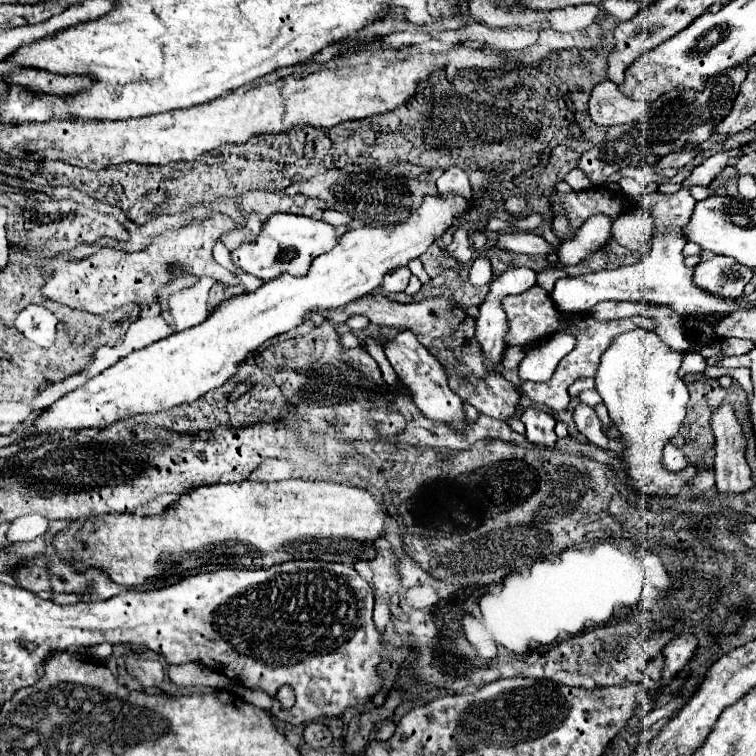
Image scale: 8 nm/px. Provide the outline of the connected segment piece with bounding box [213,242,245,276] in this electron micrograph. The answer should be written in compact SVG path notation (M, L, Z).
M217 242L217 244L215 244L215 248L213 248L213 258L218 264L221 264L223 268L227 268L229 272L233 272L233 274L237 274L237 276L245 274L245 272L241 272L241 268L237 268L237 266L233 264L229 250L227 250L221 242Z

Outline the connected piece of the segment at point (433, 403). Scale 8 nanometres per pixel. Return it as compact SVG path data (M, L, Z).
M406 330L403 334L397 334L391 342L385 344L385 354L395 372L399 374L399 380L409 388L409 394L413 398L413 404L421 410L421 414L429 420L445 422L457 430L461 430L467 422L465 410L463 410L463 400L447 386L447 376L441 364L421 346L421 342L415 338L415 334Z

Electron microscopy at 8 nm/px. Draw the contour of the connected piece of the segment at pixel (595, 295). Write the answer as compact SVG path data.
M689 178L685 186L679 192L663 194L659 190L651 192L651 216L653 216L653 250L647 258L639 260L633 266L623 266L617 270L601 270L593 274L581 274L581 276L565 276L555 282L555 288L551 292L551 300L555 302L557 310L563 314L581 314L589 312L597 302L603 300L631 300L631 302L655 302L655 304L667 304L671 306L679 316L697 316L697 318L711 318L719 320L725 314L735 312L743 302L741 300L723 300L717 296L709 296L701 288L693 284L693 270L683 264L683 226L689 222L689 216L693 214L695 200L689 194L689 184L707 186L713 178Z

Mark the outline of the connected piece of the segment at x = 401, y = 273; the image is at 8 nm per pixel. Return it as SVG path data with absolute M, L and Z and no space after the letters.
M397 268L397 270L393 270L393 272L389 272L389 274L385 276L381 288L383 288L385 292L395 292L395 294L397 294L397 292L403 292L405 286L407 286L407 282L409 282L409 278L411 278L409 268Z

